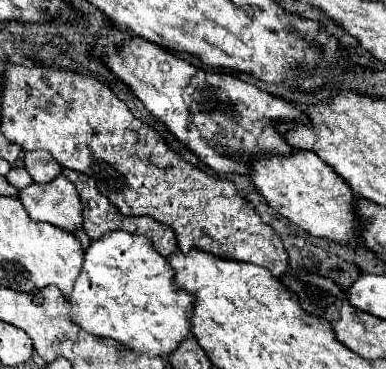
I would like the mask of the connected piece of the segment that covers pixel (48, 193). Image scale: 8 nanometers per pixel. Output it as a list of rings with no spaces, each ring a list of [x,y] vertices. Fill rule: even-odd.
[[[59,175],[45,187],[33,183],[21,189],[21,203],[31,219],[51,223],[63,231],[75,233],[83,225],[83,205],[75,185]]]

